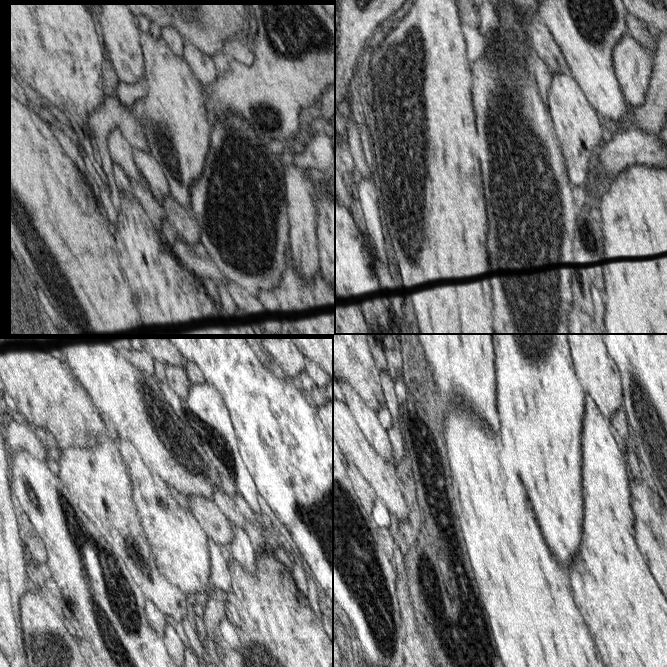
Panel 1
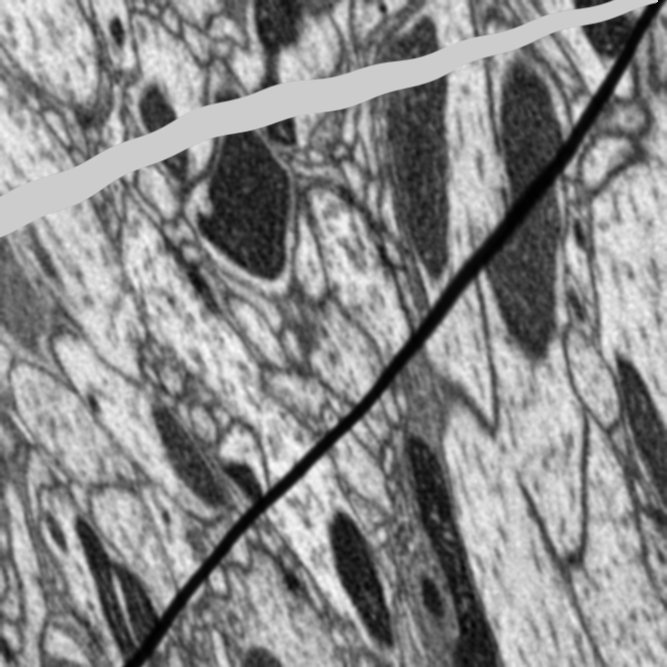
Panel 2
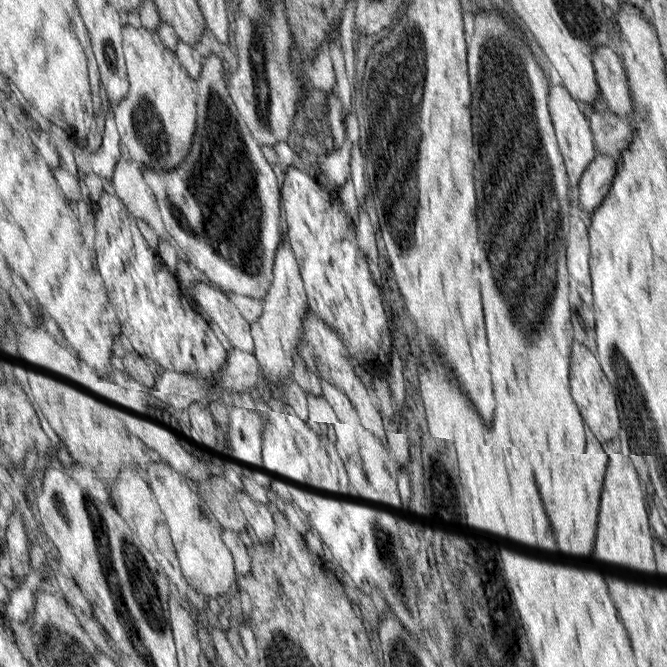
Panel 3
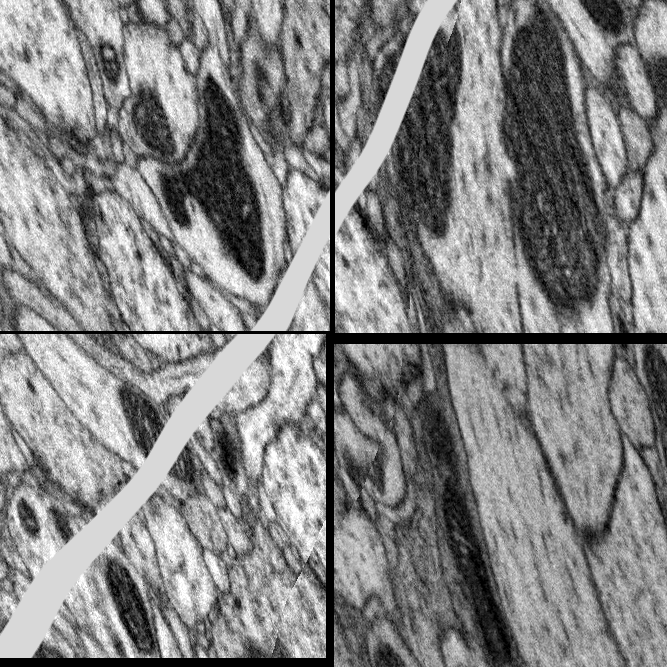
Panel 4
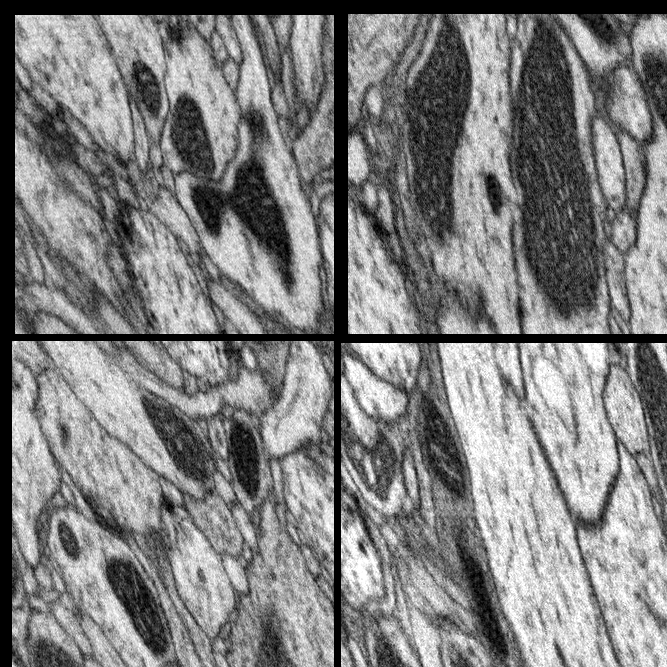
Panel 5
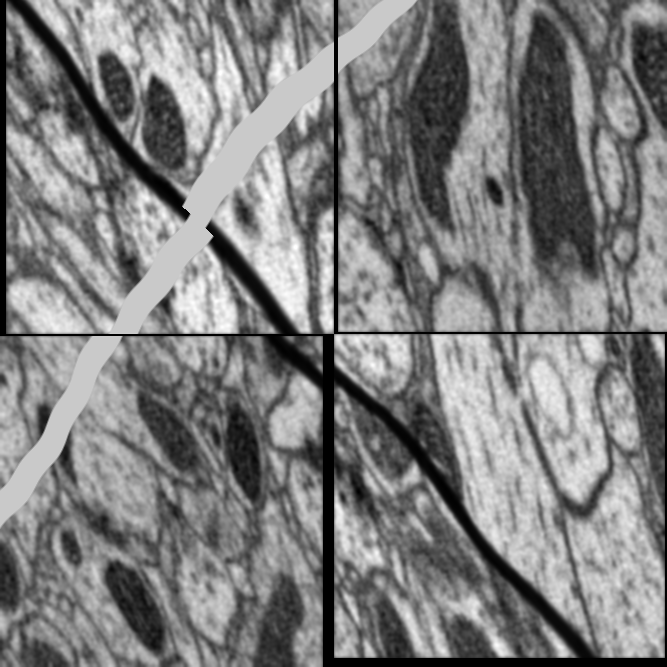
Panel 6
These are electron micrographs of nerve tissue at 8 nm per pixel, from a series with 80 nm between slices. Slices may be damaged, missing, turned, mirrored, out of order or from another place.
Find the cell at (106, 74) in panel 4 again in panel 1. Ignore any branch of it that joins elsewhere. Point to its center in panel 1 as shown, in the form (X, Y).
(124, 42)

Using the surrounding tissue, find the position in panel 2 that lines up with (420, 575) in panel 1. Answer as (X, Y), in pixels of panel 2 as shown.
(416, 586)

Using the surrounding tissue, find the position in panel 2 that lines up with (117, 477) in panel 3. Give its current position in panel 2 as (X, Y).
(116, 509)

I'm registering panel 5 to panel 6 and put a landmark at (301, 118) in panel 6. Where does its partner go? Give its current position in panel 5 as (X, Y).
(309, 114)

